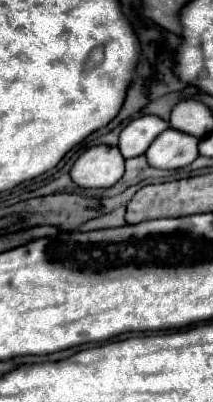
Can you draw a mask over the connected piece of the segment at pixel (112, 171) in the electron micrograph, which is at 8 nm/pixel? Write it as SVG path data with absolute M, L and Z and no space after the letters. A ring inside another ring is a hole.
M89 147L71 167L71 179L79 187L113 187L123 177L123 155L117 147Z

